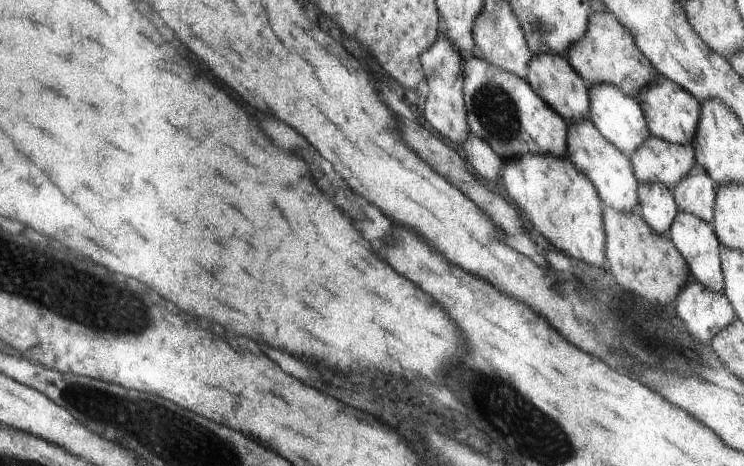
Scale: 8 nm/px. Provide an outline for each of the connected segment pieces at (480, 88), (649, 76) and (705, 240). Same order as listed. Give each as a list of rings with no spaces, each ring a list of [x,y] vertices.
[[[478,51],[463,63],[463,74],[469,132],[489,142],[502,160],[527,154],[564,156],[563,116],[536,93],[526,78],[489,63]]]
[[[608,10],[592,13],[590,25],[584,36],[566,52],[566,57],[578,74],[587,80],[589,85],[612,83],[634,98],[639,90],[650,84],[658,76],[647,55],[639,49],[635,35],[620,24],[619,19]]]
[[[679,212],[667,235],[675,243],[679,253],[690,264],[691,279],[698,281],[702,286],[716,293],[720,293],[726,288],[726,279],[723,277],[722,267],[723,247],[719,242],[719,237],[715,234],[714,227],[696,215]]]

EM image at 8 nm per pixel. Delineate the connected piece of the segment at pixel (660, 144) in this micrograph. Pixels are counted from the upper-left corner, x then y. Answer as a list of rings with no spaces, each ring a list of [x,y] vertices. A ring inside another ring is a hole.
[[[652,134],[644,139],[630,159],[635,177],[641,183],[658,181],[672,192],[697,163],[691,143],[677,145]]]

